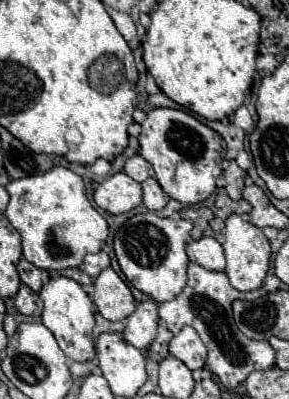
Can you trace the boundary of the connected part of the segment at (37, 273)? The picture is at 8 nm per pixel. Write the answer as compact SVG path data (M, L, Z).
M21 259L19 265L17 265L17 271L19 271L21 281L23 281L27 287L31 287L31 289L37 291L37 293L41 291L41 287L43 287L43 271L41 271L41 269L37 269L37 267L31 265L29 261Z

